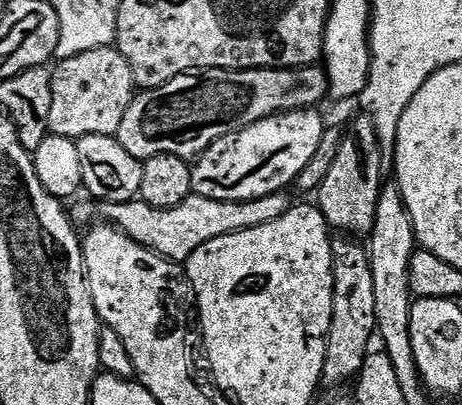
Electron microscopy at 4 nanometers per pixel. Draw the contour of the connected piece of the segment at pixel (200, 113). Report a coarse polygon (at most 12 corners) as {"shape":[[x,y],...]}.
{"shape":[[210,69],[138,92],[117,142],[189,163],[265,117],[320,106],[329,76]]}

